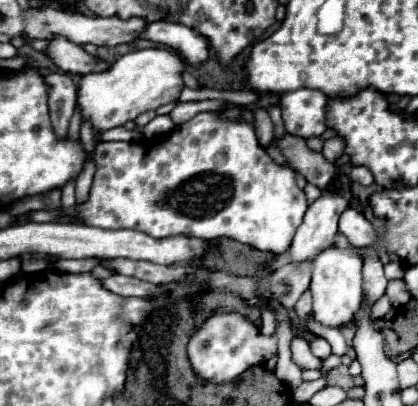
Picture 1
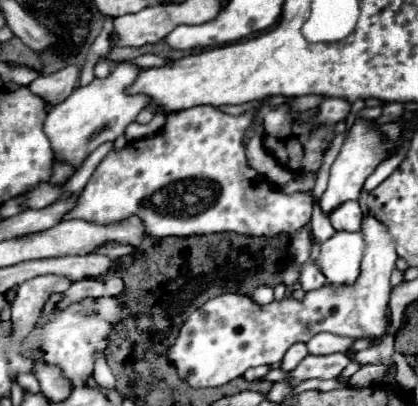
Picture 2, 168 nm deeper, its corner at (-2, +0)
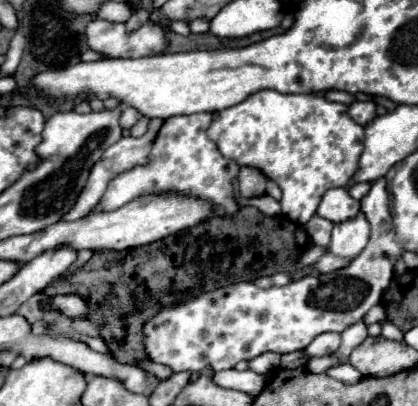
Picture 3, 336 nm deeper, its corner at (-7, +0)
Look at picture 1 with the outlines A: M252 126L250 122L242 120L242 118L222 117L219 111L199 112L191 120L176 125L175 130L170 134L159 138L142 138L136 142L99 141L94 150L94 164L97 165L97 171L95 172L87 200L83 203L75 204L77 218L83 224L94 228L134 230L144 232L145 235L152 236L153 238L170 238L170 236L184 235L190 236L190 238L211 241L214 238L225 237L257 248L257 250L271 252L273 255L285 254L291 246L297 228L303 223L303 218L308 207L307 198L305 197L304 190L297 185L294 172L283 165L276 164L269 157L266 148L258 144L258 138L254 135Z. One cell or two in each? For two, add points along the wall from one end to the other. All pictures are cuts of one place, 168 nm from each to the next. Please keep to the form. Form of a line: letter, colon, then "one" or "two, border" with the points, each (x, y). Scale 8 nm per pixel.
A: one

